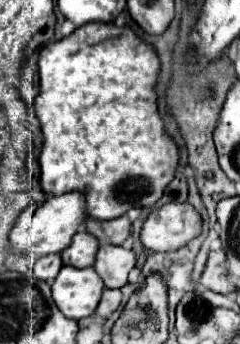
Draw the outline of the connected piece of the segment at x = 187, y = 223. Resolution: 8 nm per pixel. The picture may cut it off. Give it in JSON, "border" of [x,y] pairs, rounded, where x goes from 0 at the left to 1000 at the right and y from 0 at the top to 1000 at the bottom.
{"border":[[[700,587],[617,628],[583,698],[633,733],[733,733],[833,674],[842,634],[783,587]]]}

